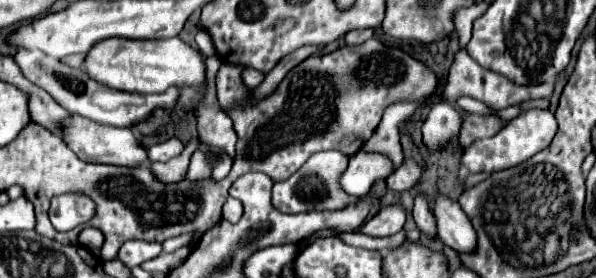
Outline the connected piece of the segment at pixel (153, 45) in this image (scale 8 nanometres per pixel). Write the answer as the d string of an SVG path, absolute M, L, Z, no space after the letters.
M110 37L98 41L84 59L84 71L94 81L128 91L128 93L164 93L166 87L198 87L204 83L204 57L198 49L186 45L180 37L170 39L124 39L124 37Z

